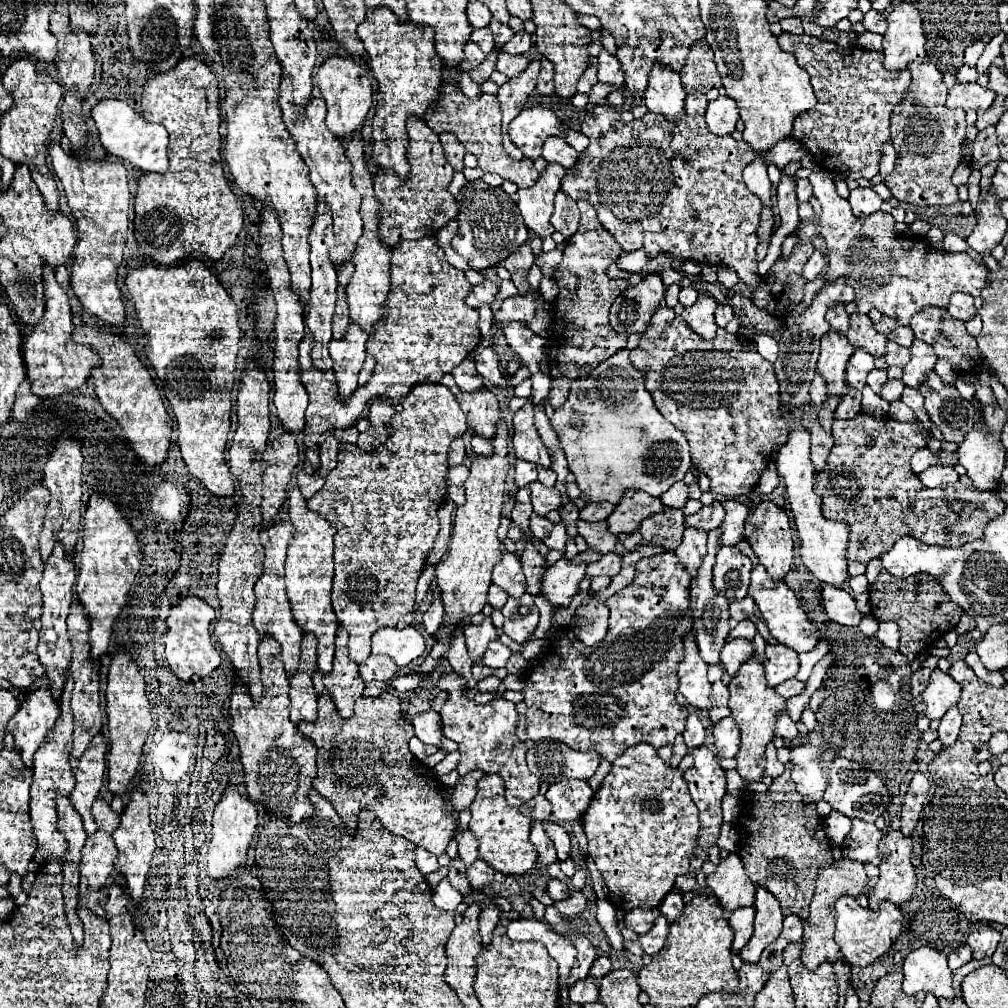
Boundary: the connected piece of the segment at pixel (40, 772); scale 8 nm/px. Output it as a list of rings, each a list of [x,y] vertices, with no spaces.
[[[67,672],[67,680],[63,686],[63,694],[61,694],[61,716],[55,722],[51,734],[47,734],[43,746],[39,746],[39,750],[35,752],[33,758],[33,784],[31,784],[31,824],[37,836],[37,862],[47,862],[53,856],[65,858],[67,856],[67,846],[65,846],[65,838],[61,836],[61,832],[57,830],[57,794],[69,796],[73,786],[75,786],[75,778],[73,778],[73,770],[69,764],[69,754],[71,754],[71,746],[73,746],[73,714],[71,714],[71,672]]]

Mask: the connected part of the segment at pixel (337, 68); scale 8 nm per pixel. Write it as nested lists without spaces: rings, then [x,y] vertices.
[[[329,56],[317,70],[317,86],[327,102],[327,128],[337,136],[345,138],[353,130],[359,130],[363,126],[363,120],[371,108],[371,82],[367,78],[367,72],[351,58],[341,56]]]

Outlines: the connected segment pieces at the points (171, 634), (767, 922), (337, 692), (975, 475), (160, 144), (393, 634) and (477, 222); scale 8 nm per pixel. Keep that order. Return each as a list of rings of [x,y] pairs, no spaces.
[[[197,596],[183,598],[177,606],[169,610],[167,632],[165,632],[165,658],[176,678],[188,682],[193,676],[205,678],[221,664],[221,654],[215,652],[211,642],[209,626],[215,620],[215,610]]]
[[[757,886],[757,896],[755,896],[755,932],[747,946],[739,950],[739,956],[747,964],[755,964],[761,958],[761,952],[779,938],[781,926],[783,926],[783,914],[779,908],[779,900],[771,896],[765,888]]]
[[[343,628],[337,630],[333,670],[329,674],[315,672],[313,686],[315,686],[317,694],[321,694],[323,688],[329,692],[329,696],[333,698],[333,702],[343,718],[349,718],[353,714],[353,704],[363,694],[365,684],[359,678],[359,666],[349,660],[347,630],[343,630]]]
[[[985,418],[983,422],[979,422],[979,426],[973,426],[963,442],[957,448],[959,454],[959,464],[965,466],[967,476],[973,480],[973,486],[979,490],[995,490],[1001,478],[1001,470],[1005,468],[1005,450],[1003,450],[1003,442],[1001,442],[1001,434],[991,434],[985,426]]]
[[[101,100],[91,110],[91,116],[97,124],[101,144],[109,154],[113,154],[113,156],[117,156],[125,162],[131,162],[135,168],[139,168],[143,172],[163,174],[167,170],[167,144],[169,144],[169,138],[167,138],[167,130],[163,126],[147,122],[127,102],[121,102],[121,100]]]
[[[413,626],[407,628],[381,628],[371,640],[373,654],[387,654],[399,668],[405,668],[425,652],[425,638]]]
[[[475,180],[461,190],[457,222],[459,230],[453,236],[451,246],[467,260],[469,268],[477,272],[499,266],[511,252],[529,240],[529,230],[509,194],[503,188],[487,186],[483,180]]]

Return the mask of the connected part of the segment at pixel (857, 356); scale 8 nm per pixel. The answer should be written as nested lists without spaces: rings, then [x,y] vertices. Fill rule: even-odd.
[[[857,348],[847,362],[847,386],[855,390],[863,390],[865,378],[871,370],[873,370],[873,356]]]

